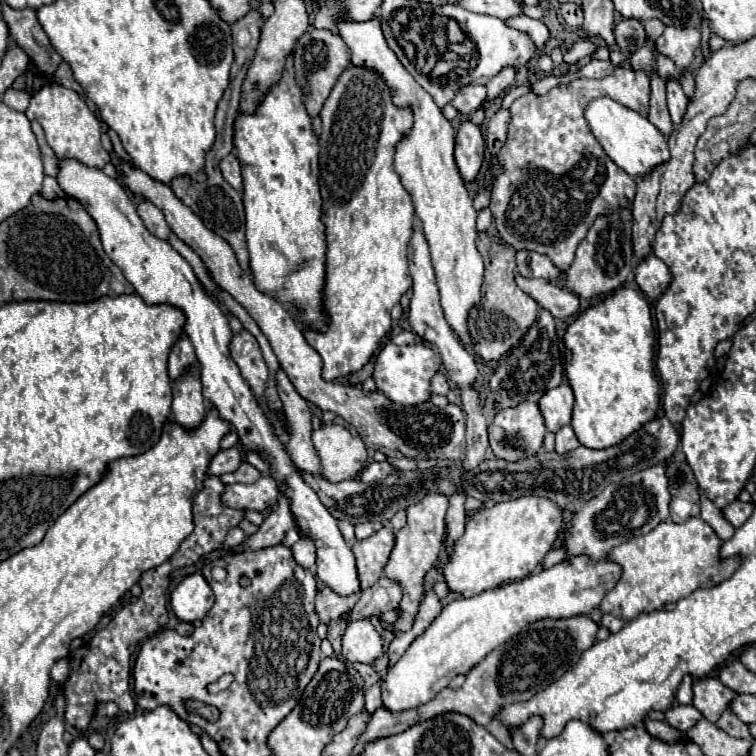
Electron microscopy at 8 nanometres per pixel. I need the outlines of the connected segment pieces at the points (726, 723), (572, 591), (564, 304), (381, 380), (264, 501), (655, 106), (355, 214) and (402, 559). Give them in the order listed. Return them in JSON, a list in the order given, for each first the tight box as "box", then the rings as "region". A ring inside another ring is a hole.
[{"box":[716,710,752,740],"region":[[[726,710],[716,724],[718,724],[726,734],[730,734],[730,736],[734,736],[734,738],[752,740],[752,734],[750,734],[750,730],[748,730],[748,724],[744,724],[732,710]]]},{"box":[382,556,620,714],"region":[[[576,556],[570,562],[560,562],[548,570],[542,570],[534,576],[504,584],[500,588],[482,592],[472,598],[456,598],[454,602],[446,604],[442,612],[432,620],[432,624],[410,644],[410,648],[404,652],[404,656],[388,668],[388,672],[382,676],[382,708],[390,710],[392,714],[418,708],[432,700],[442,688],[450,684],[450,680],[458,674],[468,674],[482,658],[486,658],[492,650],[502,646],[506,640],[510,640],[514,634],[518,634],[524,626],[530,622],[536,622],[540,618],[570,618],[578,614],[590,614],[598,608],[604,594],[618,582],[620,578],[620,566],[610,564],[606,560],[590,562],[586,556]],[[604,574],[616,574],[612,580],[604,580]]]},{"box":[516,274,580,320],"region":[[[516,274],[516,284],[530,294],[542,308],[552,312],[554,318],[566,320],[580,312],[580,300],[568,290],[558,288],[556,284],[550,284],[546,280],[524,280],[524,276]]]},{"box":[374,342,440,406],"region":[[[388,342],[376,358],[376,366],[374,366],[376,388],[398,404],[416,406],[416,404],[422,404],[430,398],[428,384],[430,384],[430,378],[438,372],[438,368],[440,368],[440,354],[436,350],[426,348],[424,344],[396,346],[396,344]]]},{"box":[224,474,278,512],"region":[[[262,474],[254,484],[228,484],[224,504],[232,508],[266,512],[278,500],[278,482],[272,474]]]},{"box":[648,72,674,136],"region":[[[652,72],[652,94],[650,94],[650,114],[648,114],[648,120],[664,136],[670,136],[670,132],[674,130],[674,126],[670,122],[668,108],[666,108],[666,84],[654,72]]]},{"box":[304,66,414,380],"region":[[[348,66],[330,98],[326,100],[320,118],[320,192],[322,192],[322,220],[326,224],[326,308],[330,326],[326,334],[304,330],[308,344],[322,356],[324,378],[336,380],[360,370],[376,352],[380,340],[390,332],[390,310],[398,304],[400,296],[412,286],[406,248],[412,236],[414,204],[410,192],[402,186],[394,170],[396,144],[412,130],[412,112],[406,106],[392,102],[392,88],[384,78],[364,66]]]},{"box":[386,492,450,632],"region":[[[434,492],[434,494],[428,494],[420,502],[406,508],[406,514],[408,514],[406,526],[396,534],[396,546],[394,546],[394,550],[390,554],[390,562],[386,566],[386,576],[400,582],[402,588],[404,588],[404,598],[400,602],[400,608],[402,608],[404,614],[394,624],[394,630],[406,632],[406,630],[412,628],[412,622],[414,622],[414,616],[418,612],[418,604],[420,604],[420,598],[422,598],[424,574],[436,564],[438,552],[440,552],[440,548],[444,544],[448,500],[450,498],[446,494]]]}]

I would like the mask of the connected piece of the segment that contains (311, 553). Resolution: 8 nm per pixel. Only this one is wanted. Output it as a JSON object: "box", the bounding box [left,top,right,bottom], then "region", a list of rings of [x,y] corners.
{"box":[292,536,316,570],"region":[[[302,536],[294,546],[292,546],[292,552],[294,552],[294,560],[308,568],[308,570],[316,570],[316,544],[312,538],[308,536]]]}

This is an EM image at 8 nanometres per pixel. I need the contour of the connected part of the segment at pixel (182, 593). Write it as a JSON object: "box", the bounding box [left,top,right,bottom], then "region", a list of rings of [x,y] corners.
{"box":[170,574,214,622],"region":[[[202,574],[184,578],[170,596],[170,606],[182,622],[202,620],[214,606],[214,594]]]}

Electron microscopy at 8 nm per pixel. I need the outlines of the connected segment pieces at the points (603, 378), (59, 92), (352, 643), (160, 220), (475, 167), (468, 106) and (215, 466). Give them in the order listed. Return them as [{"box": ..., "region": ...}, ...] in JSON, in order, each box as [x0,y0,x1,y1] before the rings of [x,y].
[{"box":[564,288,660,450],"region":[[[618,288],[604,302],[594,308],[588,308],[568,326],[564,344],[570,352],[570,360],[566,362],[566,376],[576,396],[572,428],[582,446],[594,450],[616,446],[624,442],[632,432],[640,430],[646,422],[656,418],[656,412],[660,408],[660,384],[654,374],[656,332],[652,324],[650,306],[640,290]]]},{"box":[26,84,110,168],"region":[[[60,84],[42,86],[32,96],[30,106],[26,110],[26,116],[30,120],[40,122],[40,126],[44,128],[48,146],[56,152],[56,156],[60,160],[74,158],[80,164],[88,166],[88,168],[102,168],[104,164],[110,162],[110,154],[104,150],[104,146],[100,142],[102,124],[94,116],[94,112],[90,112],[88,104],[84,100],[80,100],[80,96],[74,90],[68,90],[68,88],[60,86]]]},{"box":[342,620,384,664],"region":[[[354,620],[342,636],[342,658],[348,662],[374,664],[384,654],[382,634],[370,620]]]},{"box":[138,202,170,240],"region":[[[138,202],[138,216],[146,224],[148,232],[152,232],[156,238],[168,240],[170,238],[170,226],[166,224],[166,218],[162,210],[158,210],[152,202]]]},{"box":[456,120,484,180],"region":[[[466,120],[456,134],[456,164],[464,180],[474,180],[484,160],[484,140],[480,126]]]},{"box":[452,84,486,116],"region":[[[482,84],[464,86],[452,100],[452,106],[464,116],[472,116],[484,104],[486,104],[486,86]]]},{"box":[208,448,242,476],"region":[[[228,448],[228,450],[220,450],[212,462],[210,462],[210,468],[208,472],[214,474],[214,476],[222,476],[226,472],[234,472],[242,462],[242,454],[236,450],[236,448]]]}]

